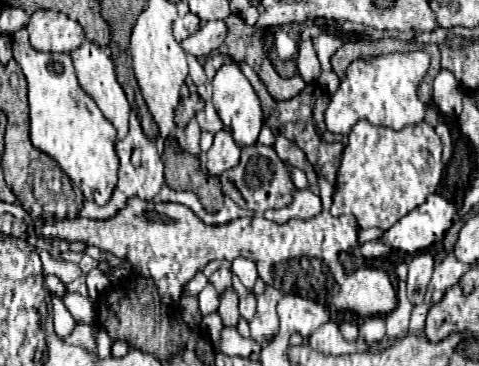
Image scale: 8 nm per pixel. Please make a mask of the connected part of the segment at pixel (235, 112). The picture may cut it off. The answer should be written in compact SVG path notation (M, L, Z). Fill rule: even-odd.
M231 62L231 64L223 64L223 68L217 70L217 74L213 76L213 104L217 114L221 116L225 130L231 132L233 140L243 148L243 146L251 146L257 142L259 130L263 126L263 112L261 112L261 104L257 94L253 92L249 80L243 76L241 68Z

